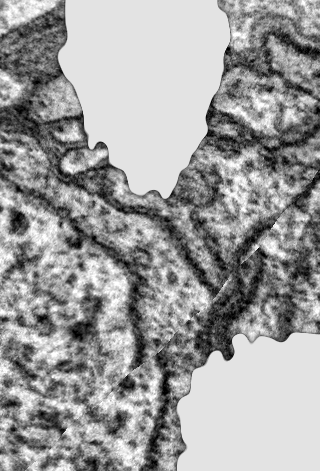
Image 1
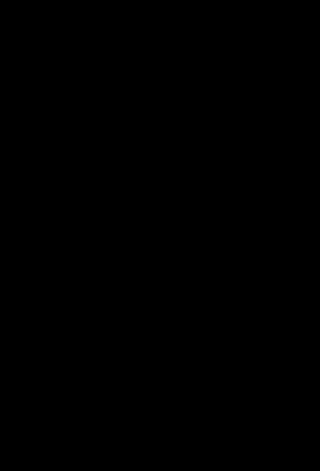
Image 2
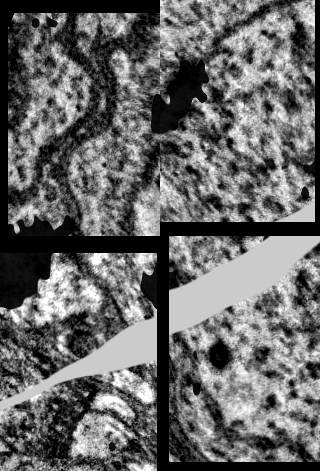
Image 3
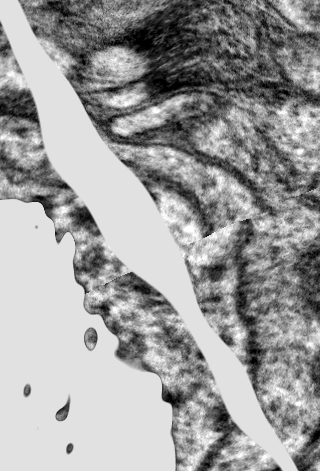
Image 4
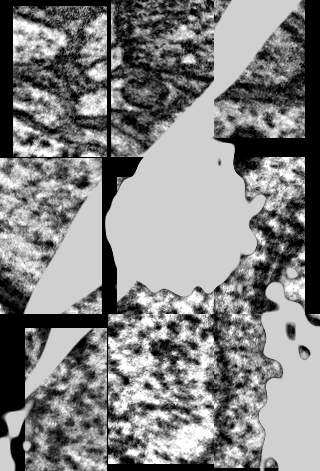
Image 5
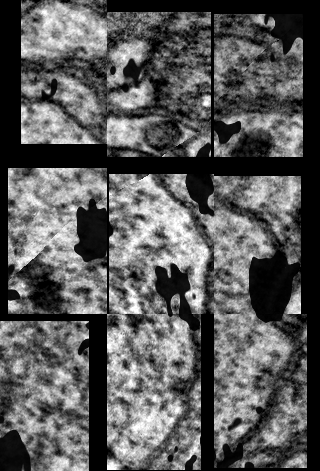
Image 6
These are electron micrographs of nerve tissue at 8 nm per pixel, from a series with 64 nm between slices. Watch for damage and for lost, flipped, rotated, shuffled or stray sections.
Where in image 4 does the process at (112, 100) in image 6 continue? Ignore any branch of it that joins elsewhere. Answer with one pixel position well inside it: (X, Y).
(134, 94)

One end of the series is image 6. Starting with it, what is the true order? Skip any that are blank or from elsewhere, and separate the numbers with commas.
6, 5, 3, 4, 1

